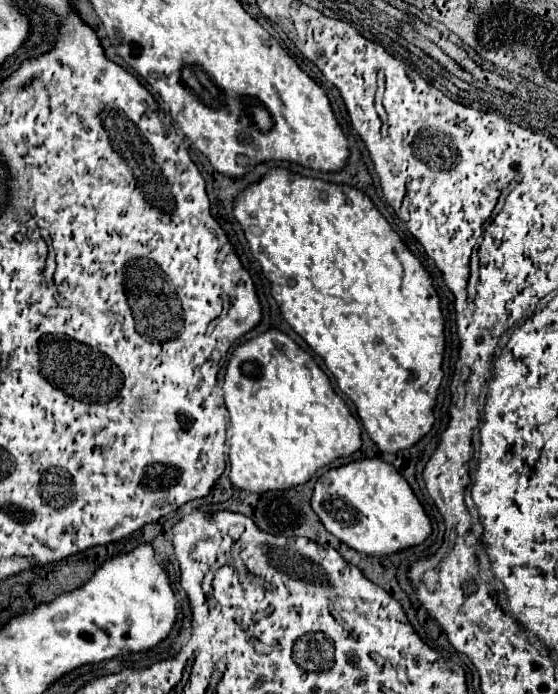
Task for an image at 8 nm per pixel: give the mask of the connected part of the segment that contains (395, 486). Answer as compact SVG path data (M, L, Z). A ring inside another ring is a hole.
M378 458L326 470L316 482L312 508L332 536L366 556L390 556L422 544L432 534L430 518L404 476Z

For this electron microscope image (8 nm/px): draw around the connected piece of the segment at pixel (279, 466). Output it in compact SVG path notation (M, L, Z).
M268 330L250 342L238 346L226 368L222 384L230 426L225 446L230 463L230 480L238 490L264 494L290 490L306 484L316 470L332 464L342 456L360 450L360 424L350 414L346 402L334 392L330 378L318 368L316 360L304 352L292 338L280 330Z

